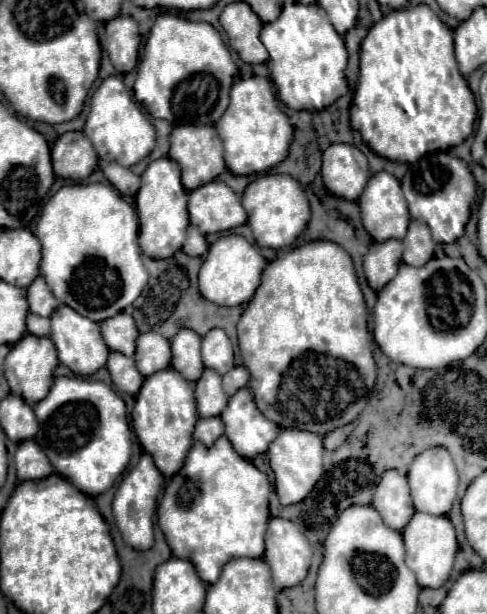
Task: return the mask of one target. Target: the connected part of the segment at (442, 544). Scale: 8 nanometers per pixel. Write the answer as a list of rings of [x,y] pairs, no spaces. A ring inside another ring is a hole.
[[[416,512],[414,520],[406,526],[406,532],[402,532],[404,544],[406,544],[406,564],[416,574],[416,580],[422,588],[440,588],[452,570],[454,556],[458,550],[456,532],[448,516],[430,516],[424,512]]]

